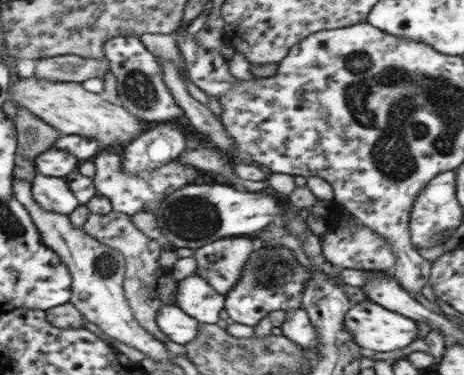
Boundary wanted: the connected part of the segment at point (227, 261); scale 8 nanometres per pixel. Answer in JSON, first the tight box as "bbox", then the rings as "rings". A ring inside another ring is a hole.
{"bbox":[193,236,257,295],"rings":[[[245,236],[222,238],[207,243],[193,253],[195,274],[203,277],[218,293],[226,295],[239,280],[248,258],[257,246]]]}

